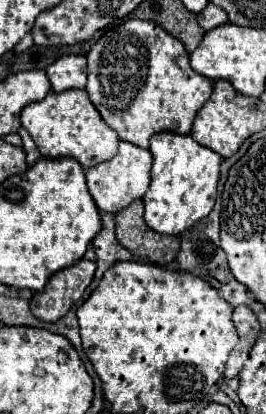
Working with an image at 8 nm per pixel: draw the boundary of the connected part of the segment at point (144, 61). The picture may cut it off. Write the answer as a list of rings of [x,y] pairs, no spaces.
[[[127,20],[111,30],[107,30],[97,44],[87,54],[87,88],[89,100],[99,110],[103,122],[113,128],[121,140],[137,144],[141,148],[149,146],[149,138],[157,132],[177,132],[189,134],[197,110],[209,100],[213,82],[197,74],[189,64],[189,54],[169,36],[161,26],[147,20]]]

